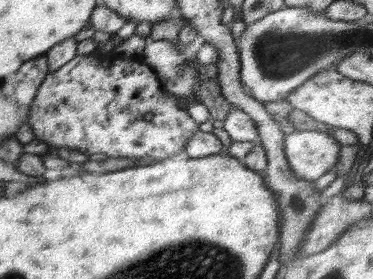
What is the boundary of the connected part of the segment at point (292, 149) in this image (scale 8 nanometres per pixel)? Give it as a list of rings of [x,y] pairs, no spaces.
[[[304,128],[284,138],[284,154],[298,179],[316,181],[335,169],[341,144],[319,128]]]

